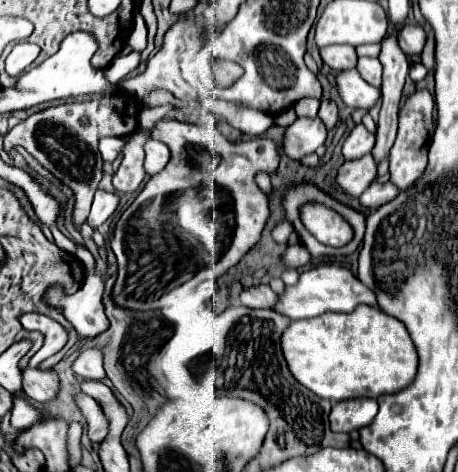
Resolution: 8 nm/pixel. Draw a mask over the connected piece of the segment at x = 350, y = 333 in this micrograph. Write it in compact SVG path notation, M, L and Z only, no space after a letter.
M359 305L353 313L323 313L321 317L291 321L281 337L281 345L293 377L317 397L329 401L345 401L353 397L377 399L379 395L397 393L409 387L409 383L413 383L413 377L417 377L417 351L413 349L409 331L405 329L405 325L401 325L401 321L389 317L379 307Z

